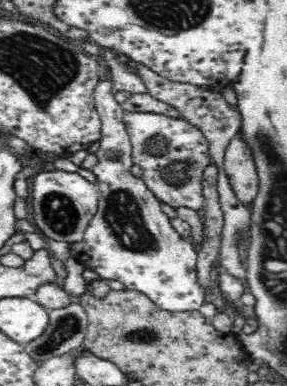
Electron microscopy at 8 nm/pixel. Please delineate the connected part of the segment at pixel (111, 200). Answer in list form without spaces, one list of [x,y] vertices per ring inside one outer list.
[[[100,81],[93,91],[96,111],[102,121],[100,149],[96,153],[98,163],[91,169],[96,175],[100,199],[95,217],[84,232],[82,241],[72,245],[75,258],[85,269],[91,269],[104,279],[120,281],[129,290],[136,290],[149,297],[158,307],[166,311],[194,311],[204,305],[204,288],[196,274],[197,246],[190,239],[181,236],[172,228],[171,219],[160,208],[161,201],[150,191],[141,177],[131,172],[133,160],[129,135],[124,124],[123,107],[111,93],[112,83]]]

